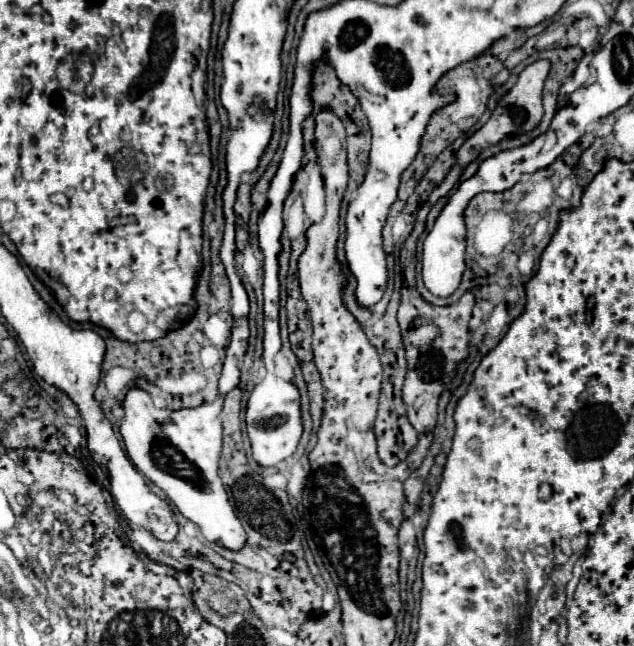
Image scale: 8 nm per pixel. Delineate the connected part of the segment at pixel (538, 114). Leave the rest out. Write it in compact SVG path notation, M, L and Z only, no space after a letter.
M538 60L538 62L534 62L534 64L530 64L530 66L526 66L522 70L522 74L518 76L516 86L498 102L496 110L492 112L492 118L472 138L468 138L464 142L464 146L458 150L456 164L470 164L470 162L474 162L480 156L480 150L484 146L498 144L506 136L518 136L518 134L530 132L530 130L534 130L540 124L540 120L544 116L542 86L544 86L544 80L548 76L548 70L550 70L550 62L548 60Z

